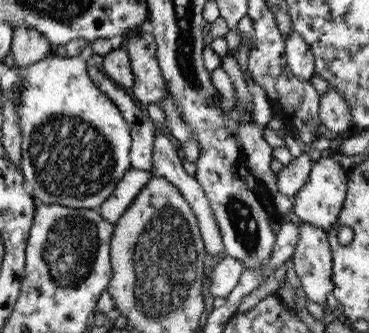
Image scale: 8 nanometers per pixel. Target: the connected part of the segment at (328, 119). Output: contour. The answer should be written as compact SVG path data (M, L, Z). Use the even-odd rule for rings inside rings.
M330 86L319 95L319 118L330 132L338 134L342 134L350 124L353 124L344 95Z

